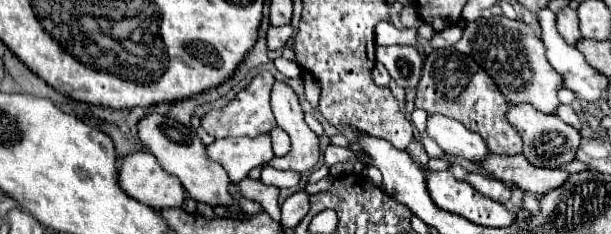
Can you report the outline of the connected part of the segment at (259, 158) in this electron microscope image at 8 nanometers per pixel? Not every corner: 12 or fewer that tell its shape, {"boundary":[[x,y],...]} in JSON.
{"boundary":[[221,138],[207,146],[231,182],[273,158],[271,138]]}

